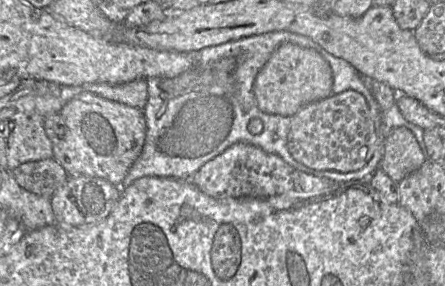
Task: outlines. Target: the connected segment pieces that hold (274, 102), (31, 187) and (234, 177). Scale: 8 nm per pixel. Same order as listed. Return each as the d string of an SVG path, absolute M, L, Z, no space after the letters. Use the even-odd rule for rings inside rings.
M296 44L280 45L256 75L253 91L259 109L267 114L293 116L302 107L332 95L329 63L314 49Z
M53 157L24 163L13 174L20 187L48 199L69 178L66 170Z
M246 143L228 147L206 162L189 180L203 193L214 198L270 198L282 194L309 198L332 194L342 187L340 182L300 171L280 156Z

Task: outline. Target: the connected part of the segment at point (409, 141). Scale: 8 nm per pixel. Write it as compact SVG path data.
M398 127L384 141L379 169L382 169L394 182L399 183L408 174L417 170L425 160L413 133L405 127Z

